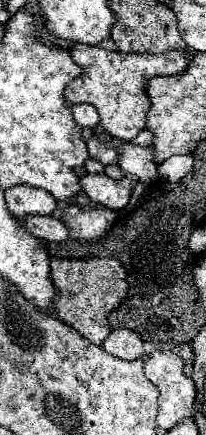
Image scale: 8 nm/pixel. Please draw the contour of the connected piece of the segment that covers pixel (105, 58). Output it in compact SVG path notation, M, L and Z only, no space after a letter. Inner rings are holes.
M76 45L72 59L84 69L84 73L66 87L66 103L90 103L100 113L100 125L116 139L132 141L146 123L150 99L146 95L146 81L156 75L176 75L188 67L190 51L166 51L162 55L148 53L120 53L106 51L92 45Z

